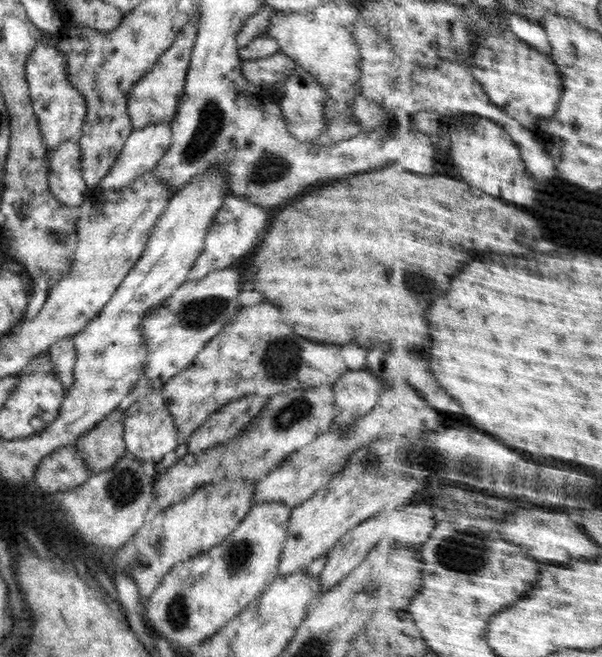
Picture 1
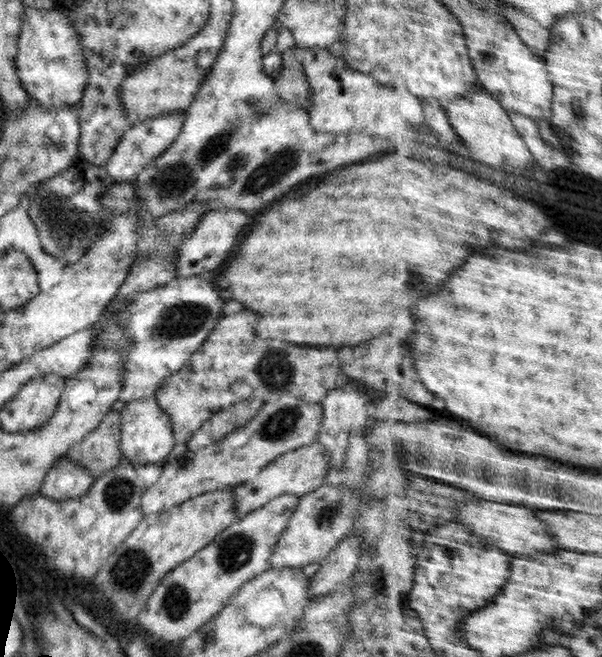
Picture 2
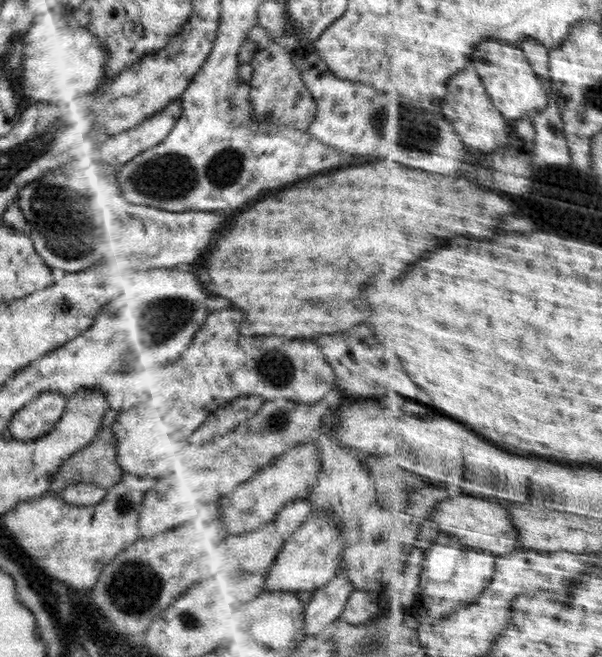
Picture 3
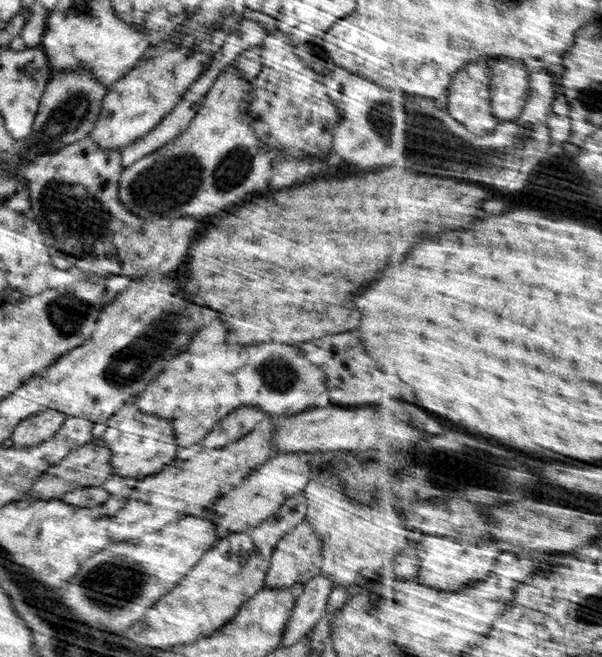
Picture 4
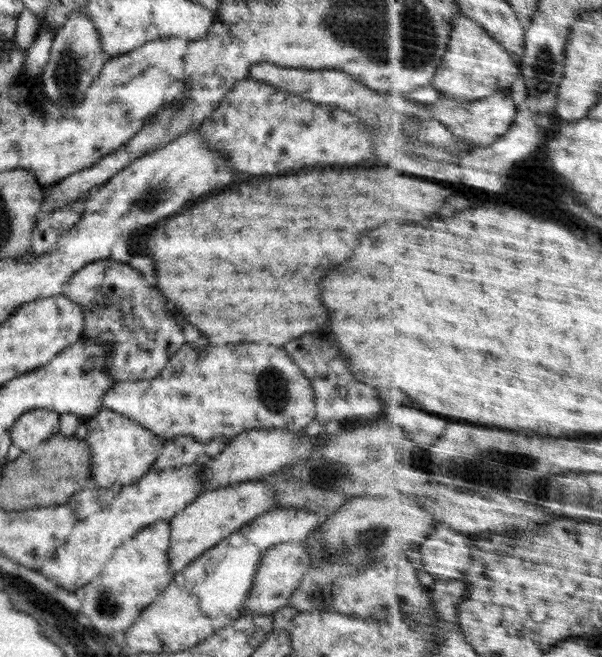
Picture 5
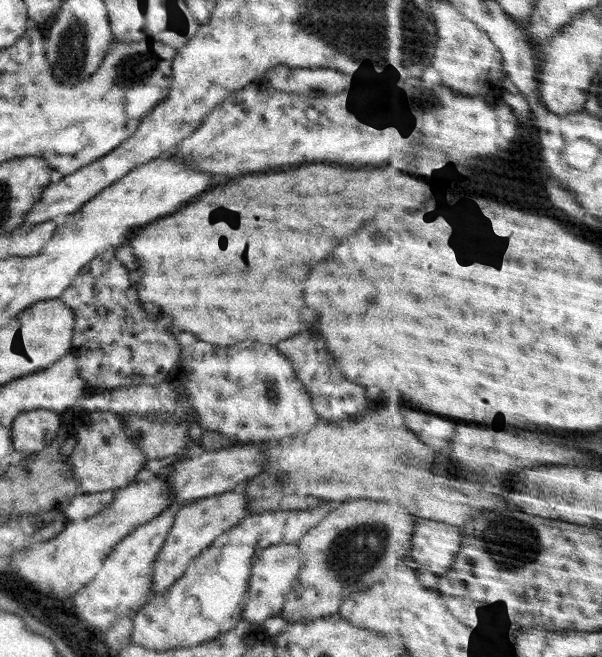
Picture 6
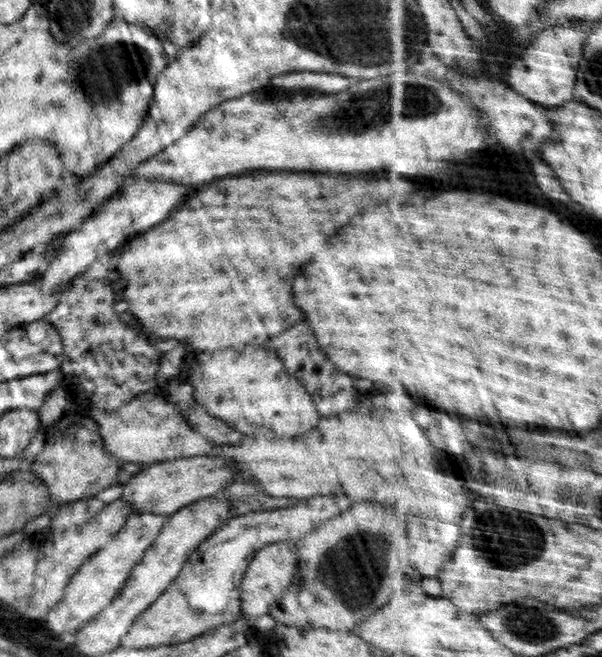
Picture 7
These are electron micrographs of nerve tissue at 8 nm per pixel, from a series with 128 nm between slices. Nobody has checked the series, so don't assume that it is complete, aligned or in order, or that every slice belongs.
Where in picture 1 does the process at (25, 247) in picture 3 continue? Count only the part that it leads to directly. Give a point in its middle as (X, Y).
(3, 304)

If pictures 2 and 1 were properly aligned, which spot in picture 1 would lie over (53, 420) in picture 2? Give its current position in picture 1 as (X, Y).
(52, 428)

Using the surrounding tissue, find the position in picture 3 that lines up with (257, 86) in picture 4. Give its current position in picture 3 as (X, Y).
(242, 94)

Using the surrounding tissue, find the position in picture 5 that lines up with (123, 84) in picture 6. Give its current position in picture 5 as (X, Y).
(123, 84)

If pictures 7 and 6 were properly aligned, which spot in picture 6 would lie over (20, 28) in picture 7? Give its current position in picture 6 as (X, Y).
(21, 51)

